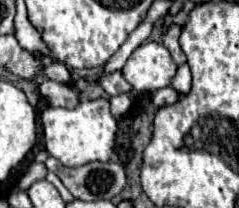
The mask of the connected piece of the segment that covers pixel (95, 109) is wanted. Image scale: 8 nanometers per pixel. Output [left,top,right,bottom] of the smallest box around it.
[41,100,117,166]

